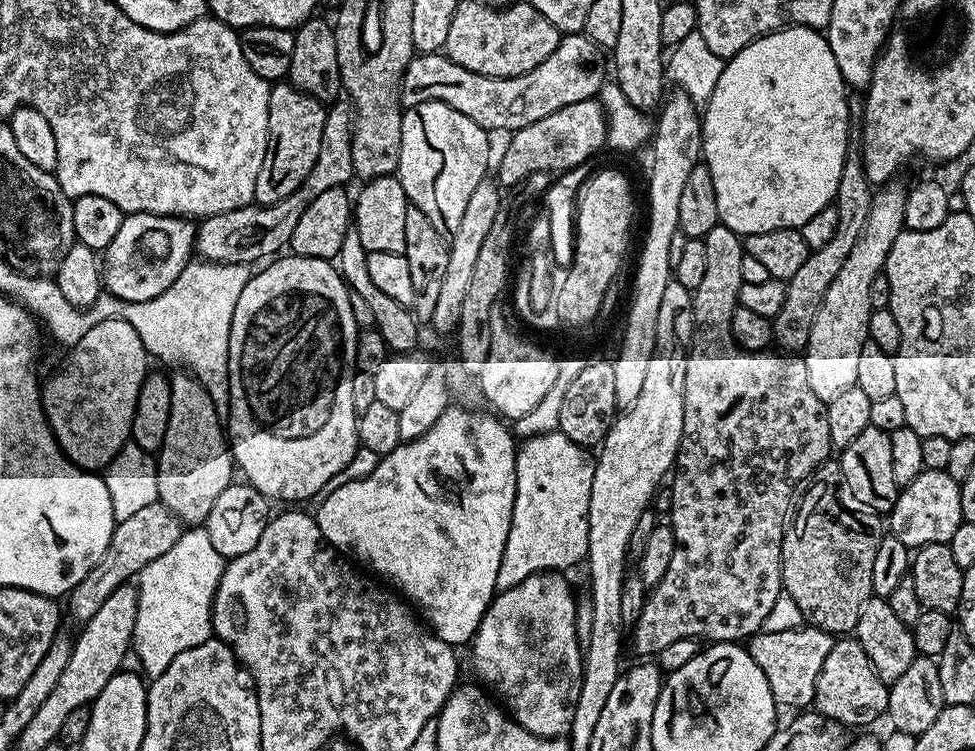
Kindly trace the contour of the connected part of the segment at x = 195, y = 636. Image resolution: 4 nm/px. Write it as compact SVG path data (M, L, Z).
M192 526L183 531L174 546L146 565L138 575L138 615L132 635L132 650L147 679L162 674L170 662L191 646L213 637L212 604L226 558L215 550L208 531Z

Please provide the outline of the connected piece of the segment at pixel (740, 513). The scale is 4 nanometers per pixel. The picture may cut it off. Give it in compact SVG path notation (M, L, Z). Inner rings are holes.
M712 322L708 326L712 326L712 328L708 328L708 332L706 332L706 344L710 346L712 358L694 362L692 374L696 374L698 382L690 382L690 398L684 398L682 438L680 439L680 448L676 452L674 475L671 477L673 480L670 482L673 494L670 527L676 536L676 549L674 558L670 558L670 566L666 570L666 574L651 589L650 595L645 599L644 609L634 625L636 652L640 655L637 657L640 658L655 657L662 650L666 650L666 646L670 646L670 642L678 642L678 638L708 640L704 642L744 642L763 629L766 614L770 614L774 602L778 602L778 598L782 594L784 579L780 573L780 555L782 554L784 530L789 523L790 509L793 507L792 495L795 494L796 487L800 483L803 485L816 469L825 463L824 459L830 454L833 455L834 452L830 442L828 410L825 401L820 400L818 394L814 394L814 390L810 388L810 378L806 378L806 362L803 355L781 354L779 351L772 352L773 350L745 352L737 348L733 341L732 322Z

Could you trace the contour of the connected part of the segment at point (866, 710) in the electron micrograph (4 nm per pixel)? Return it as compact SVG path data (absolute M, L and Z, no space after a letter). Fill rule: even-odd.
M840 638L833 643L830 654L826 654L826 662L822 662L814 708L828 720L843 726L872 724L887 713L888 689L889 685L874 670L859 642L855 638Z

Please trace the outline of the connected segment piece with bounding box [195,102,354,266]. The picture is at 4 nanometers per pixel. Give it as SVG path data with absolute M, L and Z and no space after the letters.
M336 102L325 111L324 125L322 126L322 146L318 146L318 158L314 158L314 166L310 170L310 174L306 174L306 178L298 186L298 190L294 190L294 194L290 194L282 202L277 204L259 205L255 202L246 205L244 208L235 208L234 210L226 210L226 214L214 214L213 216L203 217L199 221L196 229L196 247L195 251L200 252L205 261L214 264L246 264L255 265L255 260L259 262L267 261L269 258L275 257L277 254L283 253L288 248L290 238L294 234L294 226L298 226L298 218L302 218L302 210L306 206L310 206L310 202L314 202L314 198L318 198L318 194L322 194L325 190L334 190L335 188L344 188L347 180L350 181L354 176L354 162L352 161L352 121L354 113L351 103Z

